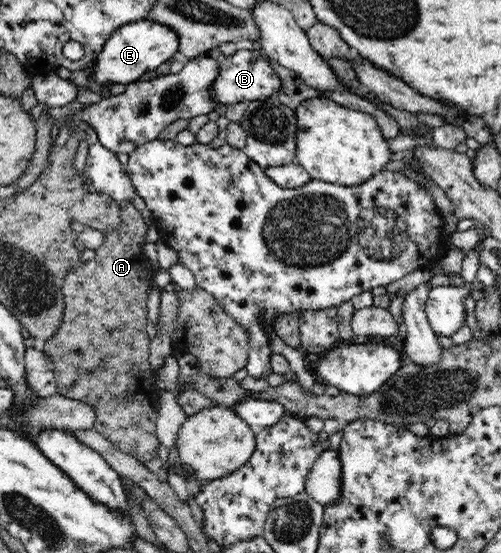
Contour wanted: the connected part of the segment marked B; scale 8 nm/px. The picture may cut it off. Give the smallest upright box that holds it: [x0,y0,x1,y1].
[211,45,283,105]

